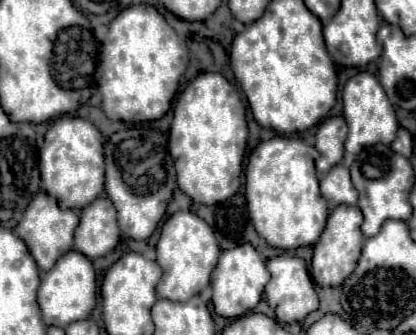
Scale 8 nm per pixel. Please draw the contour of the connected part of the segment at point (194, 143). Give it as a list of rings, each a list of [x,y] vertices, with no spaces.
[[[199,73],[173,109],[169,153],[177,169],[177,185],[195,203],[215,205],[239,191],[243,155],[247,149],[247,121],[239,91],[221,73]]]

